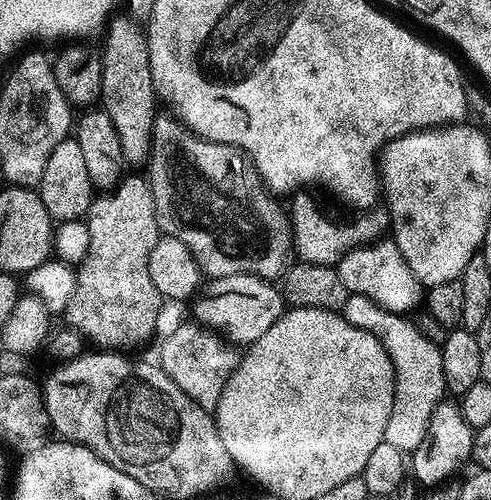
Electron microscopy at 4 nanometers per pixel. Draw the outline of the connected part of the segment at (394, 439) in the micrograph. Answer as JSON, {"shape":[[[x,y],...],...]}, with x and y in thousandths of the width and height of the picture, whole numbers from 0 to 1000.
{"shape":[[[707,586],[705,604],[699,608],[692,626],[699,636],[709,640],[709,648],[725,648],[733,656],[758,664],[758,672],[766,672],[766,680],[774,680],[774,688],[782,688],[802,738],[802,806],[798,808],[798,832],[790,832],[784,884],[815,896],[823,904],[839,904],[855,888],[855,880],[864,880],[872,840],[880,840],[880,824],[892,806],[902,802],[904,790],[910,786],[898,690],[872,680],[843,646],[841,634],[809,628],[790,616],[782,616],[774,608],[749,600],[749,592]]]}

